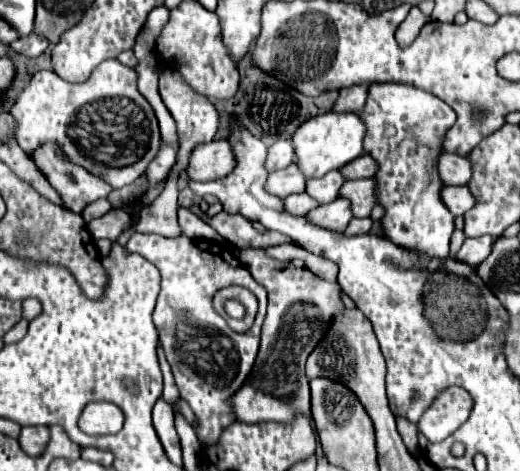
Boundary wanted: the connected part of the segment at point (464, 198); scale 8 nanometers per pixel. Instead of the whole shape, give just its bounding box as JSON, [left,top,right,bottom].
[441,186,475,216]

